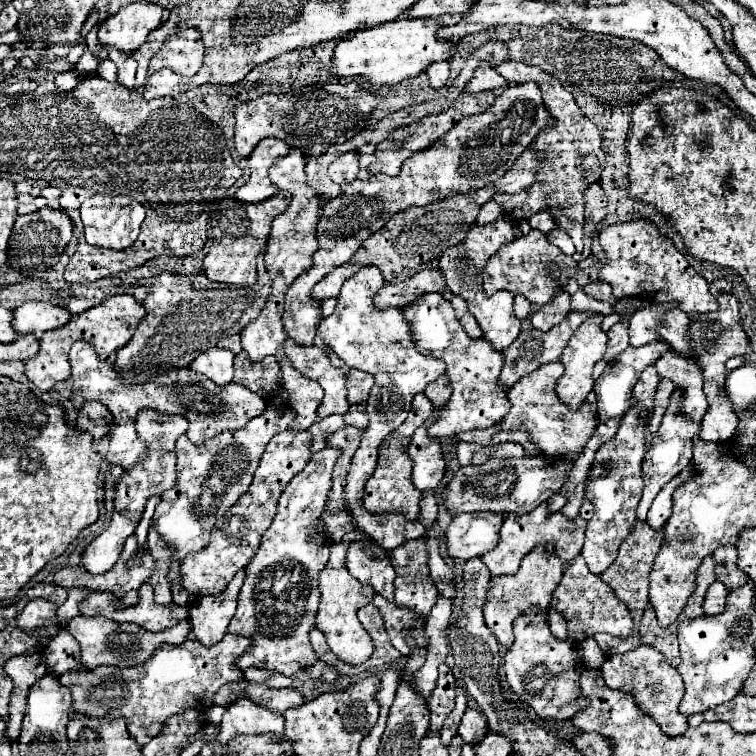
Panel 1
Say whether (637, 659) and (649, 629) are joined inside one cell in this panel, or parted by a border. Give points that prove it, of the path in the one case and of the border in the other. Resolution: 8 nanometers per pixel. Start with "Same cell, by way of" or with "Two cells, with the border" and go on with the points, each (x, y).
Two cells, with the border (642, 646), (654, 647), (663, 654), (669, 665), (677, 668)

